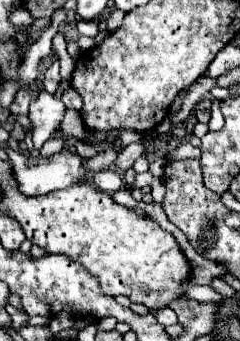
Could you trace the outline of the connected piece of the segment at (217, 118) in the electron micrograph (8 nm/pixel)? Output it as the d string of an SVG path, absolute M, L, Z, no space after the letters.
M212 100L212 118L208 122L208 128L210 130L222 130L222 126L224 126L224 118L220 112L220 100Z

